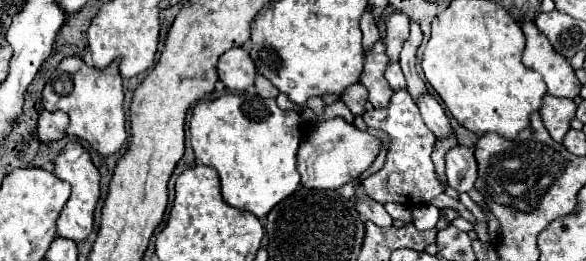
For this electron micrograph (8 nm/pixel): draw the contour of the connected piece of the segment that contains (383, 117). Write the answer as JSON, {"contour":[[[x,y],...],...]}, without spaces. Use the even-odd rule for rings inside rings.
{"contour":[[[405,88],[403,90],[393,90],[389,106],[365,112],[363,120],[365,120],[367,126],[381,128],[391,136],[391,148],[387,152],[385,166],[379,172],[375,172],[375,174],[371,174],[363,180],[363,186],[365,186],[367,194],[375,202],[381,202],[381,204],[397,202],[405,208],[415,208],[415,206],[421,206],[421,204],[429,204],[435,196],[439,196],[445,190],[445,186],[437,178],[435,166],[431,162],[431,152],[433,152],[433,146],[435,146],[437,138],[423,124],[419,108],[417,108],[417,104],[413,102],[411,94]]]}

